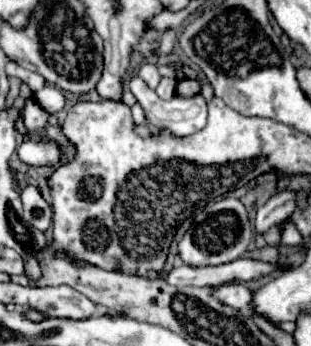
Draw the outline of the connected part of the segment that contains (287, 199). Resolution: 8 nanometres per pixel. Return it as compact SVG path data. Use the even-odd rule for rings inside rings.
M291 189L279 191L279 193L271 195L269 201L257 209L255 229L259 235L263 235L267 229L279 225L287 215L293 213L293 209L295 209L293 195L295 195L295 191L291 191Z

